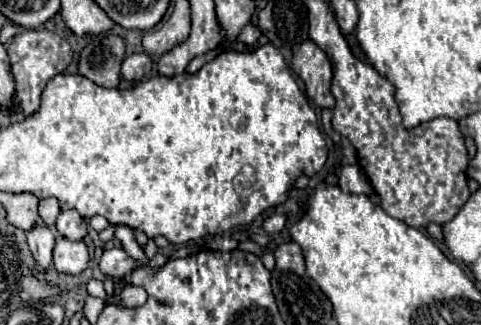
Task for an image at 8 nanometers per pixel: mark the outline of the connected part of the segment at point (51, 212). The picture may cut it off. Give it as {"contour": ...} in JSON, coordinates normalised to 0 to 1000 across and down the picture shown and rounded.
{"contour":[[[94,609],[94,615],[81,622],[81,665],[102,702],[114,695],[123,652],[127,652],[127,640],[123,640],[123,622],[114,609]]]}

